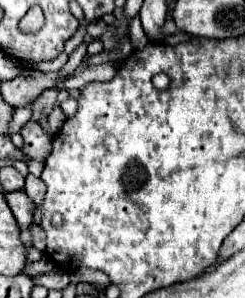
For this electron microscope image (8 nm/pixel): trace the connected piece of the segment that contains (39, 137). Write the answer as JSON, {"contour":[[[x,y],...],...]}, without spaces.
{"contour":[[[28,121],[28,123],[20,129],[20,135],[24,137],[24,143],[32,147],[32,149],[22,149],[22,151],[24,151],[30,159],[34,159],[34,161],[46,161],[46,157],[50,155],[52,137],[46,135],[36,121]]]}

